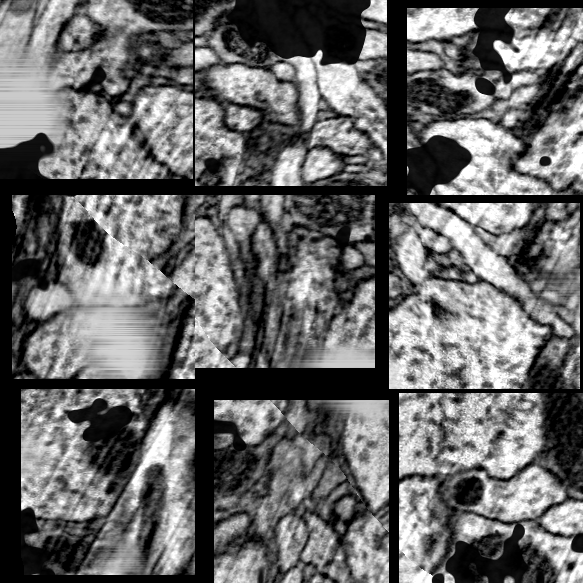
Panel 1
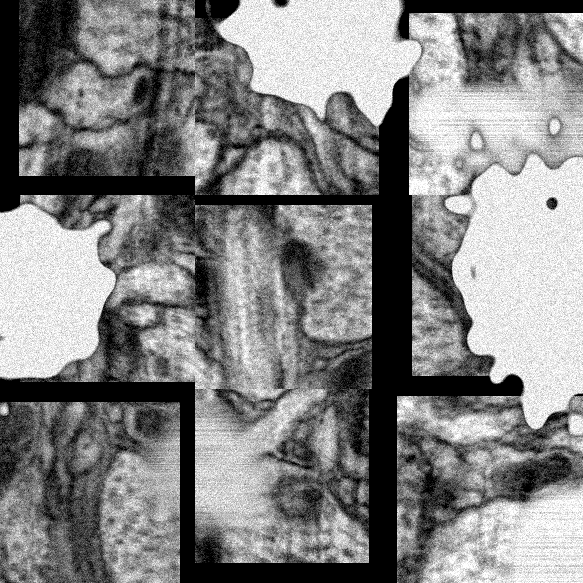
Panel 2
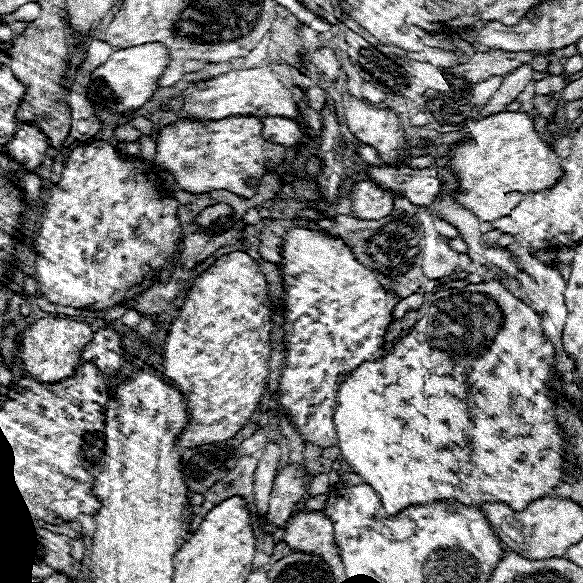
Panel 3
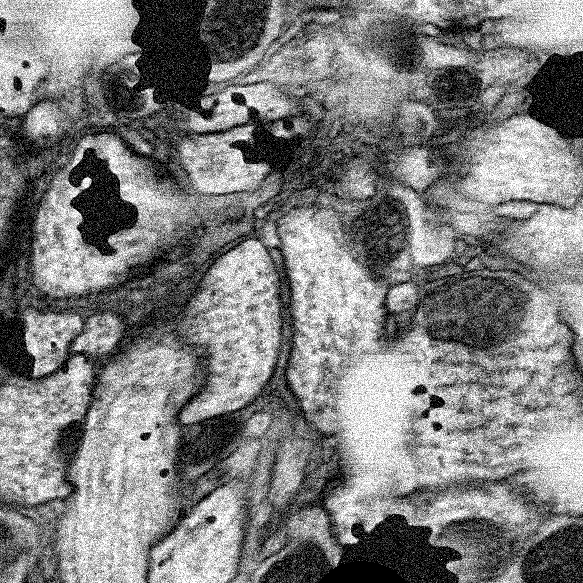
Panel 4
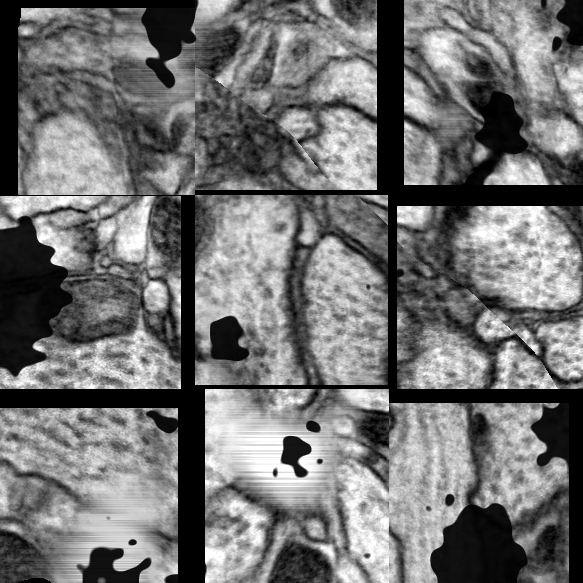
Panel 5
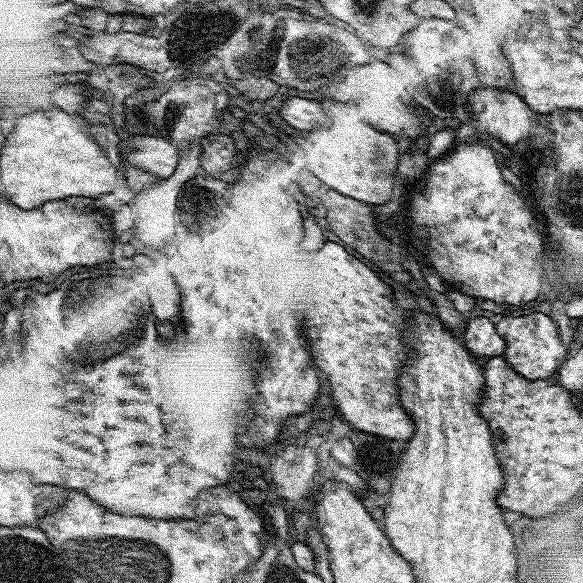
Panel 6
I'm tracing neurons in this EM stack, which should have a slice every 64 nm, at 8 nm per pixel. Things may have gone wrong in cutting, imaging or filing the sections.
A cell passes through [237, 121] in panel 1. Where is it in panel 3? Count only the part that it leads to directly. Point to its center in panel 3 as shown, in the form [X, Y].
[282, 132]

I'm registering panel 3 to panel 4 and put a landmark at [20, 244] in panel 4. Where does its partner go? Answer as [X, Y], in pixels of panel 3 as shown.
[28, 256]

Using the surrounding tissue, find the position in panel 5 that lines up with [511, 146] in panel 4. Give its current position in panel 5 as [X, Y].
[92, 150]

